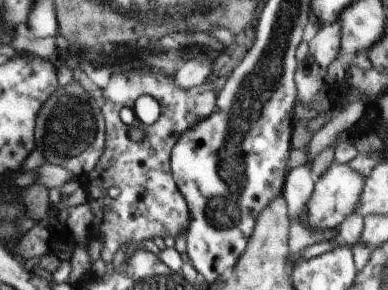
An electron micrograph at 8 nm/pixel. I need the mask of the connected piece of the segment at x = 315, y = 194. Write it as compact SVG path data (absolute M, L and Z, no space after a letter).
M332 161L324 174L314 179L313 191L306 203L305 224L311 227L312 231L324 230L324 228L328 230L340 225L354 212L363 190L364 180L366 176L352 170L347 163L338 164Z

